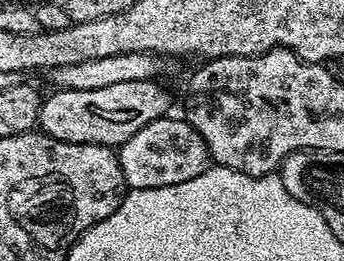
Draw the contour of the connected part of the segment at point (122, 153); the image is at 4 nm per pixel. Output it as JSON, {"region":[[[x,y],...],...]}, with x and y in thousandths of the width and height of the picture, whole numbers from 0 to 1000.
{"region":[[[477,448],[422,479],[422,494],[387,510],[387,525],[375,525],[375,540],[363,540],[343,567],[358,697],[378,728],[515,709],[602,651],[608,598],[584,510],[573,510],[573,494],[561,494],[561,479],[549,479],[541,452],[497,452]]]}

